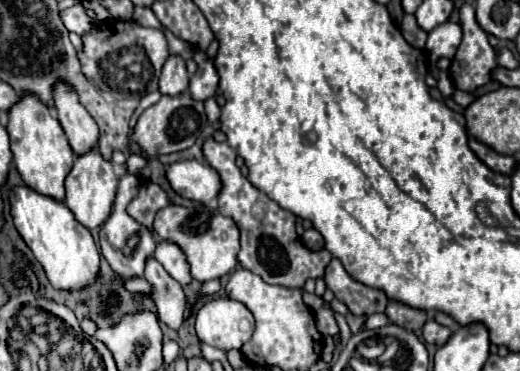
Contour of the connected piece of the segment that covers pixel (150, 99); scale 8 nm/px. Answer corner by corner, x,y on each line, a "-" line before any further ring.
158,90
151,93
146,93
146,95
142,97
139,106
135,110
129,122
129,127
131,131
134,128
134,125
136,125
136,121
138,120
138,117
141,115
142,111
144,111
144,109
148,107
148,105
153,105
157,103
161,97
162,94

